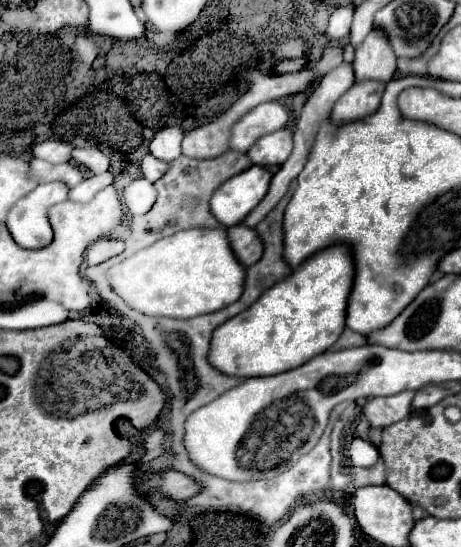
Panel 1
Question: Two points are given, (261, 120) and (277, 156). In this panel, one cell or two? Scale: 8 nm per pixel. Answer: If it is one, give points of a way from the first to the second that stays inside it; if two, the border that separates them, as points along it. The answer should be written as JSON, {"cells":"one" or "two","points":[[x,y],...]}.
{"cells":"two","points":[[246,152],[260,138],[262,138],[262,136],[265,136],[266,134],[272,132],[276,132],[276,130],[288,126]]}

